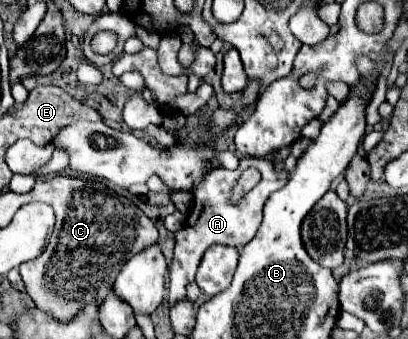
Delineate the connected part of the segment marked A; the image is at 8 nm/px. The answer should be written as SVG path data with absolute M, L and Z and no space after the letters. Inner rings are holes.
M241 159L239 169L229 171L229 169L215 169L211 171L205 181L201 183L201 187L197 187L197 191L193 193L193 207L189 211L187 223L181 231L175 233L175 251L173 251L173 263L171 263L171 283L169 283L169 307L173 303L177 303L179 299L185 297L185 287L187 283L195 281L195 273L199 267L199 261L203 257L203 253L211 247L211 245L231 245L231 247L243 247L247 245L257 229L259 229L259 219L261 219L261 209L263 203L267 201L267 197L281 189L289 179L289 171L275 167L269 159ZM247 167L255 167L261 171L261 181L247 191L239 201L231 201L231 191L233 185L237 183L237 179L241 177L241 173Z

